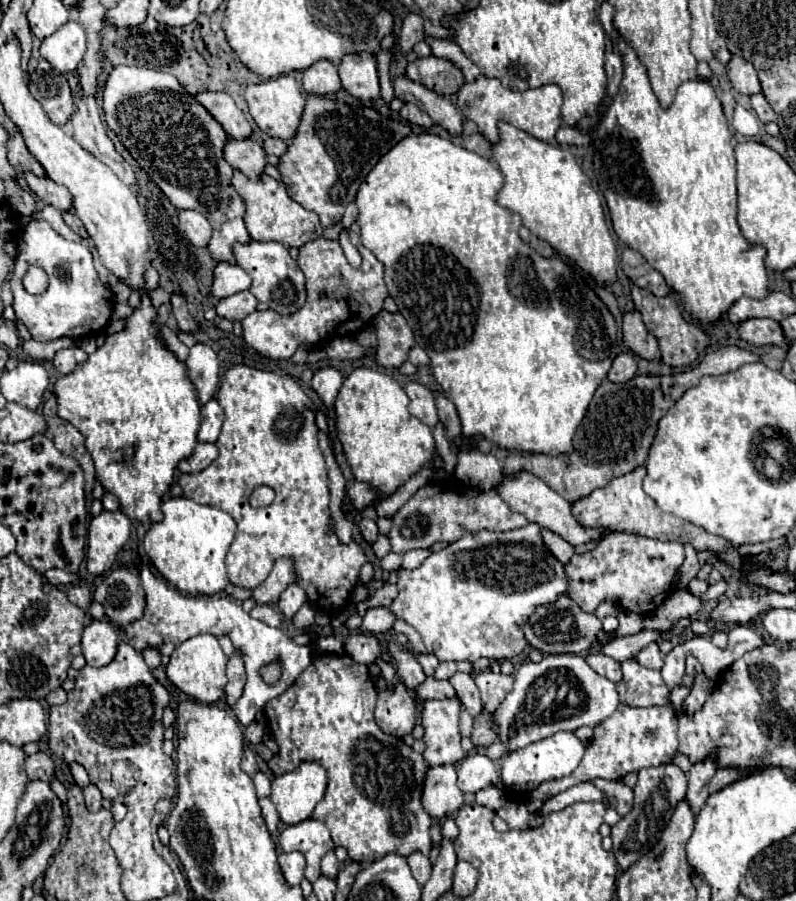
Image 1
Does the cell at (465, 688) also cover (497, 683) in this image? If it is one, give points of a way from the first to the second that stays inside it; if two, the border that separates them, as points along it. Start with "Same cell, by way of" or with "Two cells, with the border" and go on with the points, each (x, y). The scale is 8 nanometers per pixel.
Two cells, with the border (472, 675), (472, 678), (474, 679), (474, 682), (476, 683), (478, 690), (480, 691), (482, 702), (485, 704), (484, 714)

